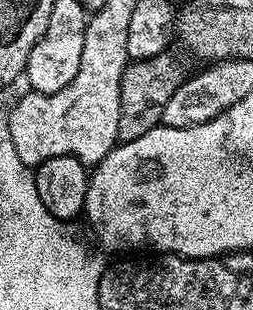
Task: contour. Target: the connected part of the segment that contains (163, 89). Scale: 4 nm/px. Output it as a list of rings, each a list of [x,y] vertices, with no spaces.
[[[166,51],[143,61],[130,61],[129,66],[123,71],[123,79],[119,87],[121,110],[119,111],[118,138],[122,142],[139,139],[147,131],[151,131],[161,124],[163,107],[171,100],[171,95],[179,91],[179,87],[190,76],[191,68],[174,51]]]

